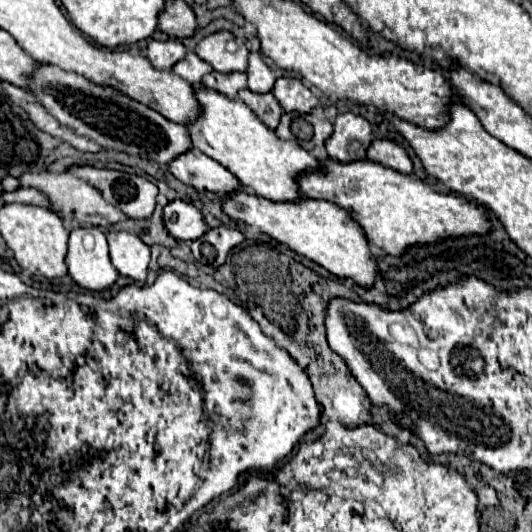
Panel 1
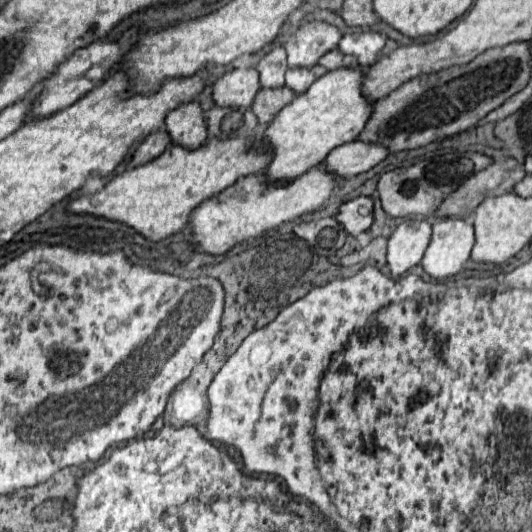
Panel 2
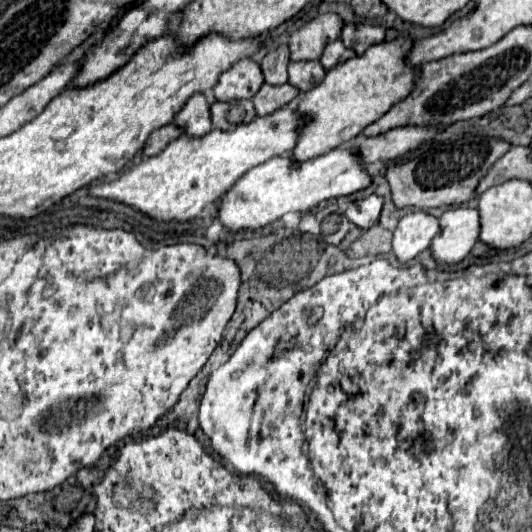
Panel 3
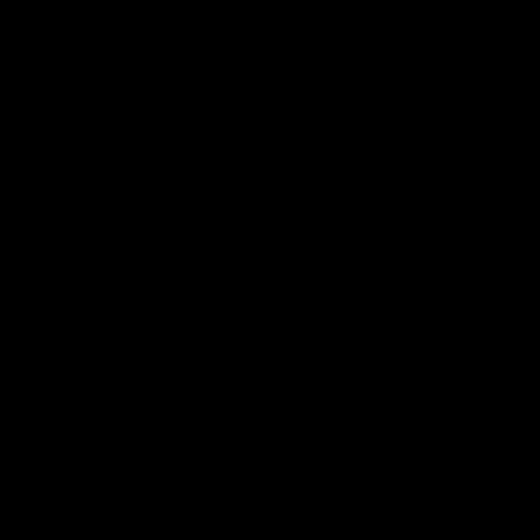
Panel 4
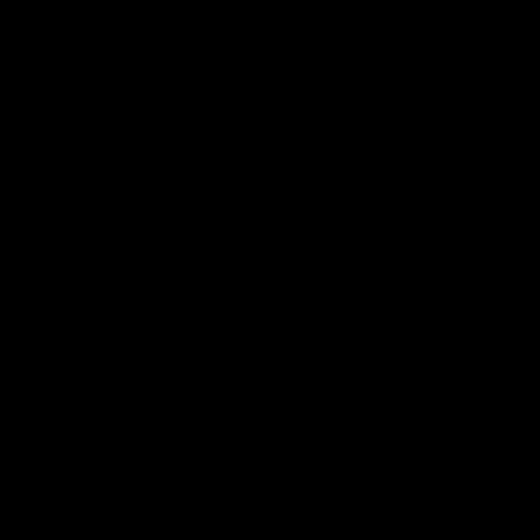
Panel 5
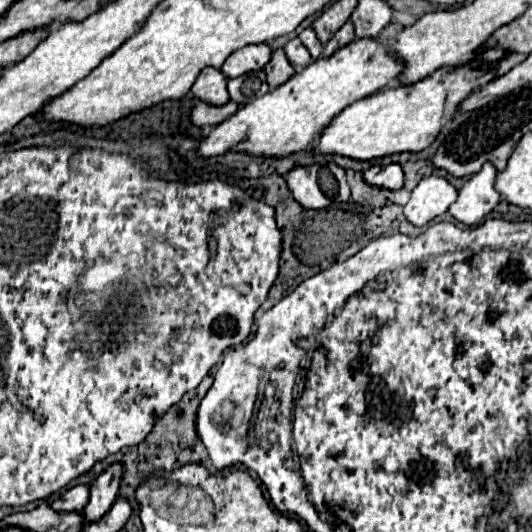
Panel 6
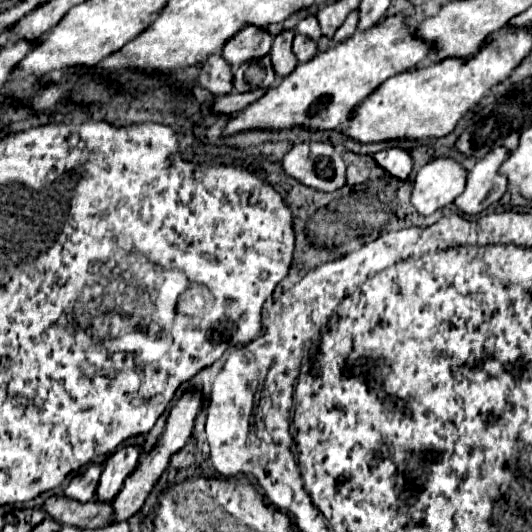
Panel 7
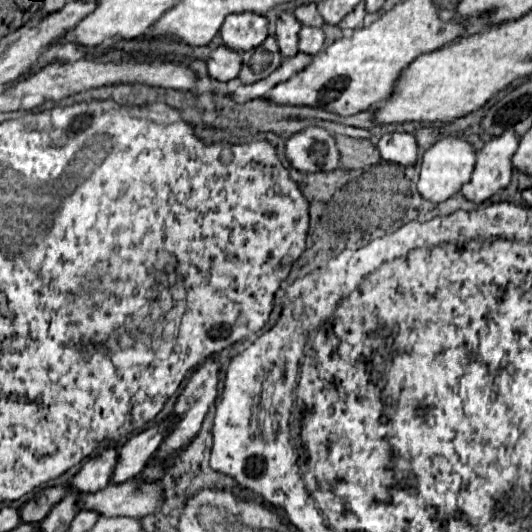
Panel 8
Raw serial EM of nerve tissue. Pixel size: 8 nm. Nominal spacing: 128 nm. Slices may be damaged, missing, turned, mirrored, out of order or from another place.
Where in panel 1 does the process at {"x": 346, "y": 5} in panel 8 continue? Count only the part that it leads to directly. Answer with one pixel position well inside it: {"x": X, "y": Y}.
{"x": 221, "y": 51}

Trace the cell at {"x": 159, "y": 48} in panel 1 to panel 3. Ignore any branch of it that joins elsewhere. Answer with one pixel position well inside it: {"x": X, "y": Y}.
{"x": 359, "y": 38}

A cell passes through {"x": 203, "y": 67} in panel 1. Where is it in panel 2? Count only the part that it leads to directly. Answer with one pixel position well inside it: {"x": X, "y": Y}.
{"x": 333, "y": 60}

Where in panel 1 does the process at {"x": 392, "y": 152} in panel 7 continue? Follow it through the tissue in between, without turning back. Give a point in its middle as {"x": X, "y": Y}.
{"x": 183, "y": 221}

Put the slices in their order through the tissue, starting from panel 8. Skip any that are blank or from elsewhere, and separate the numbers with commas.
8, 7, 6, 3, 2, 1

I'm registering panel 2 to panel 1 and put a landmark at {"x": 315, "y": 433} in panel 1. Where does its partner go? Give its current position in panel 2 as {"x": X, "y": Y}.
{"x": 216, "y": 433}

